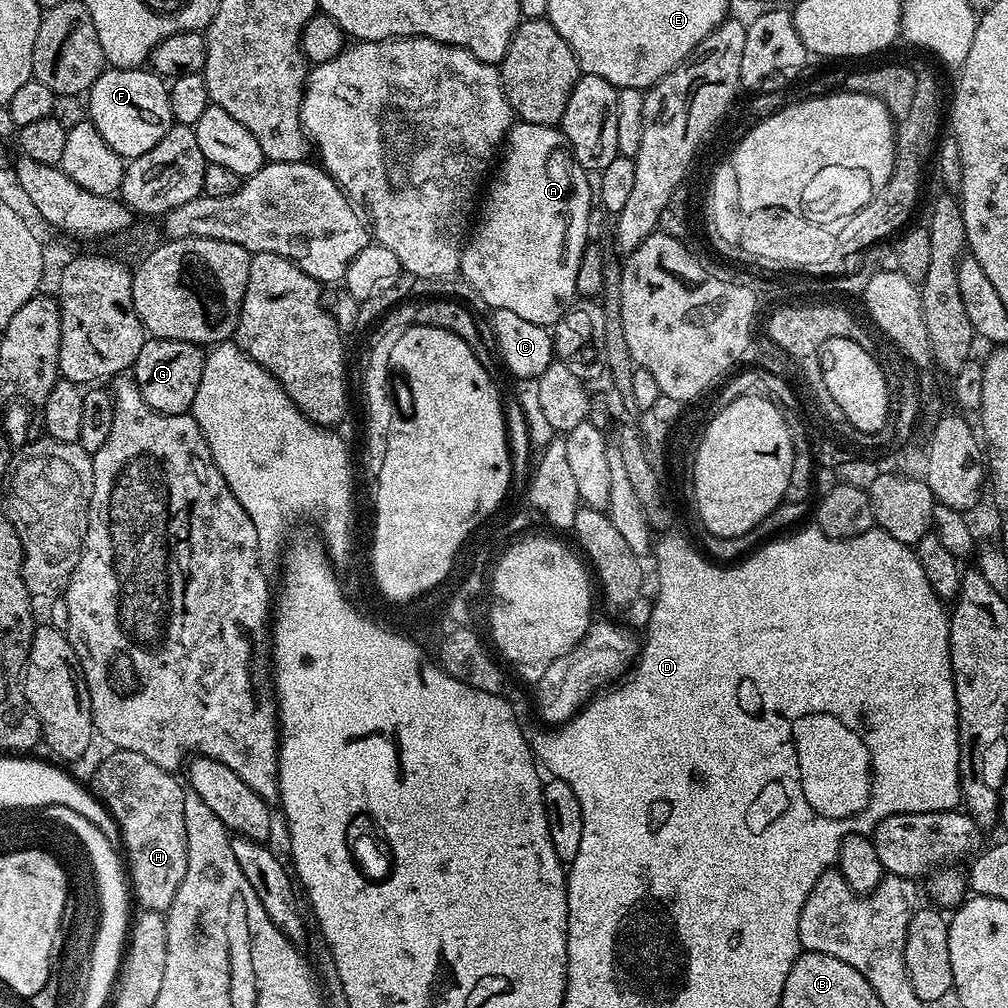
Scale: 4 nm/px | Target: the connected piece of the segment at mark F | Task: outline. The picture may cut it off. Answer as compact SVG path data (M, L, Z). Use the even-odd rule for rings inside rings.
M105 67L104 73L88 89L86 99L88 99L87 119L92 121L98 134L102 134L102 138L106 138L110 150L114 150L119 156L124 157L125 161L146 154L146 150L150 150L150 146L158 146L158 142L162 142L162 134L166 134L166 130L170 130L174 123L170 110L168 84L155 72L145 70L143 67Z

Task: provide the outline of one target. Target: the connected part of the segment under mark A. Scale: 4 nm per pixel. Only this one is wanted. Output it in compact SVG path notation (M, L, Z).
M513 123L502 145L499 164L495 169L496 177L494 172L487 181L474 231L464 245L459 275L464 276L465 282L489 309L510 310L530 322L551 326L577 299L578 262L582 262L582 254L590 243L588 219L594 211L587 174L572 157L563 132L550 124Z

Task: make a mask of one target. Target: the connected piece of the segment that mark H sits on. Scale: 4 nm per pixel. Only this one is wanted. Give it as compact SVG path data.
M123 750L109 751L109 756L96 768L92 776L91 791L97 800L107 808L120 828L122 852L126 857L126 872L130 877L130 892L140 903L145 912L167 913L168 907L178 894L178 886L182 886L182 878L186 878L186 822L184 821L185 785L175 779L173 773L162 770L162 766L154 766L150 758L142 754L134 754Z

